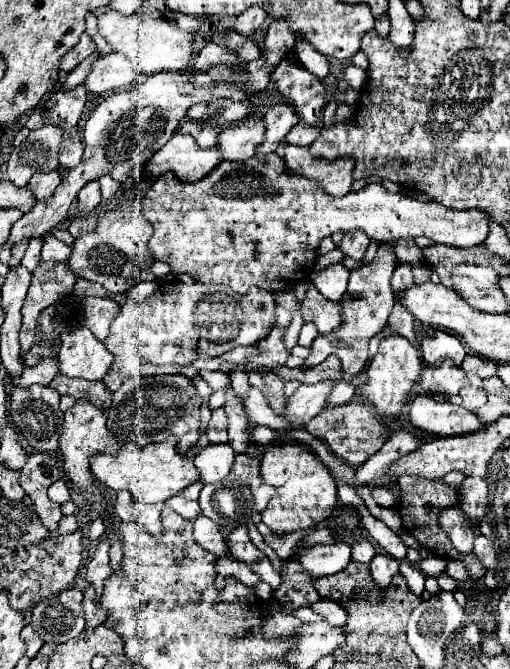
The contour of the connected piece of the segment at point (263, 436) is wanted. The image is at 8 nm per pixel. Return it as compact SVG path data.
M254 426L250 432L252 432L252 444L256 446L270 446L276 440L276 432L272 432L266 426Z

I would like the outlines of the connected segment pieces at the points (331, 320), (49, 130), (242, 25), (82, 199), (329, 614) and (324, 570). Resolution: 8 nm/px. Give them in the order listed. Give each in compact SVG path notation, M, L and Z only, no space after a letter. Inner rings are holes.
M310 286L302 300L302 318L304 322L316 324L318 332L326 334L342 324L342 310L338 302L326 300L314 286Z
M56 126L32 130L28 138L16 146L6 162L6 178L16 186L26 186L34 172L52 172L60 166L58 154L64 142L64 132Z
M252 6L252 8L248 8L246 12L242 12L242 14L236 18L236 24L234 24L232 30L240 32L240 34L244 34L244 36L250 36L252 32L260 30L260 26L264 24L266 18L268 18L268 14L266 14L262 8Z
M92 180L78 192L78 210L82 214L88 214L100 204L100 200L102 200L100 198L100 186L96 180Z
M318 600L310 608L316 614L320 614L332 626L344 626L346 624L346 612L344 612L344 608L338 606L336 602L332 602L332 600Z
M338 542L332 546L312 544L312 546L296 548L288 560L298 560L302 564L302 568L308 570L308 574L312 578L338 574L350 562L350 544Z

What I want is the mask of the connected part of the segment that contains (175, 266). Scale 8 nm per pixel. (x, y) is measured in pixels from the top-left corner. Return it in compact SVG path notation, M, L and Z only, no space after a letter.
M268 154L268 156L254 156L250 160L244 160L244 162L222 162L218 164L208 176L204 176L204 180L198 180L194 184L184 184L184 182L178 182L174 178L172 172L166 172L164 176L160 176L144 194L142 198L142 208L144 208L144 216L148 218L148 222L152 224L154 228L154 234L150 238L150 254L154 260L160 260L160 262L166 262L172 272L180 274L180 272L186 272L186 274L192 274L196 278L196 282L202 282L202 284L224 284L224 286L230 286L236 294L246 294L250 286L260 286L268 292L280 292L280 290L292 290L296 286L296 282L304 280L310 276L312 272L312 264L316 262L316 248L320 244L322 238L326 236L332 236L334 232L350 232L350 230L362 230L366 232L368 238L374 238L376 242L392 242L392 240L400 240L400 238L420 238L420 236L426 236L430 240L434 240L436 244L446 244L446 246L452 246L452 248L470 248L470 246L478 246L486 240L488 232L490 232L490 216L486 210L480 210L480 208L470 208L470 210L452 210L452 208L446 208L434 200L416 200L416 198L408 198L404 194L396 194L396 192L388 192L380 182L370 182L366 186L362 186L358 192L350 192L342 198L330 198L326 196L316 182L310 182L310 180L304 180L304 178L298 178L298 176L288 176L284 174L286 172L286 166L284 166L284 160L278 156L278 154Z

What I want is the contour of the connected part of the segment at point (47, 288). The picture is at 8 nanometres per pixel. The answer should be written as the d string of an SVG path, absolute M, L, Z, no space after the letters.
M42 262L32 272L32 282L22 306L20 326L20 362L36 340L36 322L44 308L52 306L58 298L72 294L76 276L72 276L66 262Z

